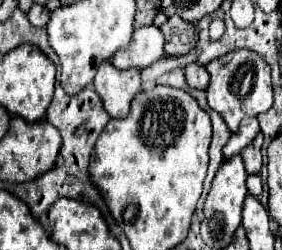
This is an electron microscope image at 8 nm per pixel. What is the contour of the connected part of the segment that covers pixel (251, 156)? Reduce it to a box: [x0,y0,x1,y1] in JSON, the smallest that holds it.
[241,135,263,175]

